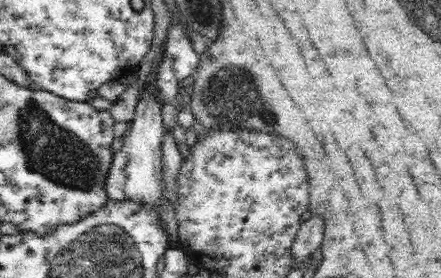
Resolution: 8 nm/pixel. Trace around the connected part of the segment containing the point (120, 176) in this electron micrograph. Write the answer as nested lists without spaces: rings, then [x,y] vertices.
[[[149,86],[148,91],[138,103],[129,134],[123,136],[123,147],[115,154],[115,162],[112,164],[106,187],[113,203],[129,201],[129,203],[147,207],[154,215],[158,230],[165,235],[165,247],[169,250],[172,248],[171,234],[169,234],[167,222],[163,218],[166,197],[163,191],[164,172],[162,169],[165,162],[165,155],[163,155],[165,135],[166,128],[162,122],[162,105]]]

